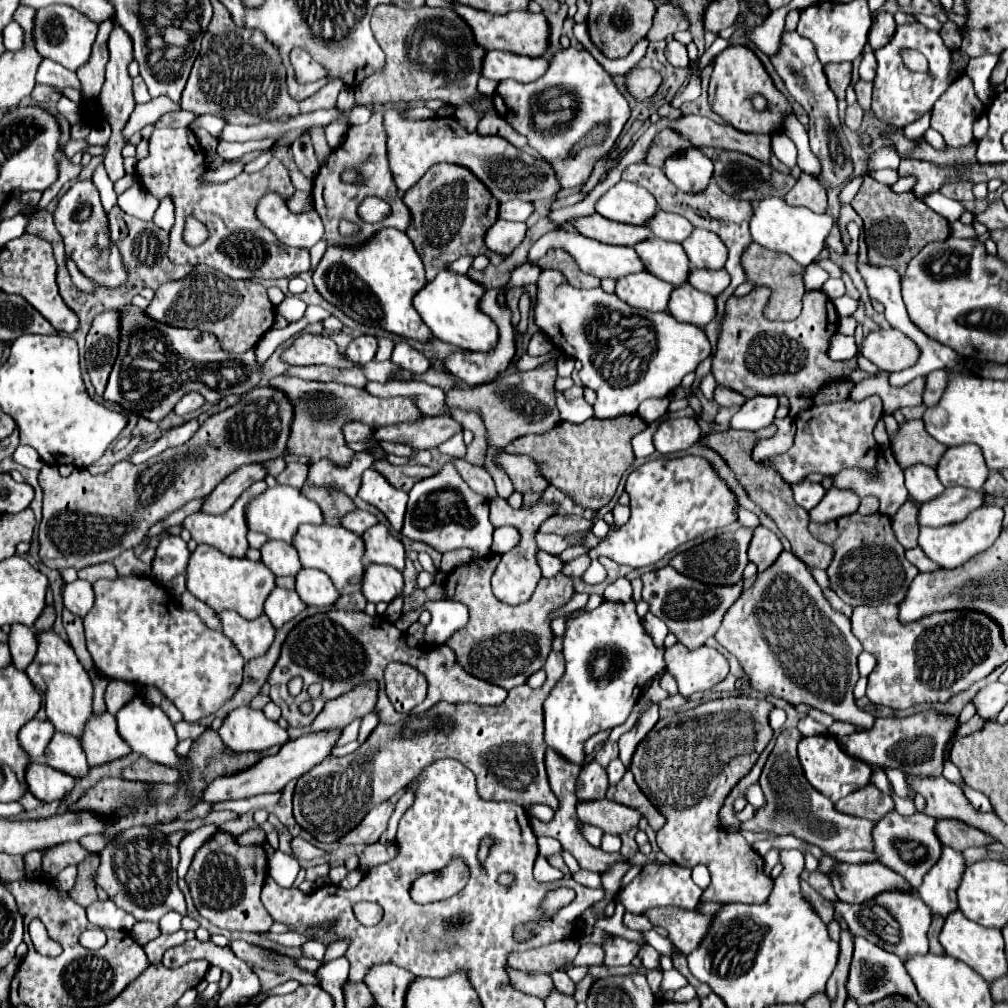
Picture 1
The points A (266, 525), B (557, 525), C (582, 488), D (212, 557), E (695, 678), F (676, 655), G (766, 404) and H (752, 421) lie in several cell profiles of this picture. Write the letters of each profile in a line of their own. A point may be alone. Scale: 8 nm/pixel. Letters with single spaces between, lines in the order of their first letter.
A
B
C
D
E F
G H

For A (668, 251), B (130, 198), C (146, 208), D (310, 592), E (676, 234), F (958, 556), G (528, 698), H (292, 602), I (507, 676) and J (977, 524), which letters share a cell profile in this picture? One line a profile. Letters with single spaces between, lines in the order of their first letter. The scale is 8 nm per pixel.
A
B C
D
E
F J
G
H
I

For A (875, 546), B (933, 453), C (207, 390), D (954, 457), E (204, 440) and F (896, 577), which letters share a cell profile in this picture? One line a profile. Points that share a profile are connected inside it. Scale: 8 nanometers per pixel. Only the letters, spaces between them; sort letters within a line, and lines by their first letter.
A F
B
C
D
E

